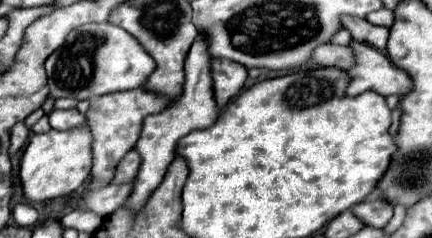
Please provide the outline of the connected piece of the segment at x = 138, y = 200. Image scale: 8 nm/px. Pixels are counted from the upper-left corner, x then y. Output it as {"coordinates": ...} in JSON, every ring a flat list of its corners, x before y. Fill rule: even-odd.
{"coordinates":[[203,33,197,35,197,39,193,41,189,55,185,59,185,85,183,85,183,93,179,97,173,99,173,103,169,103,161,113,157,115,149,115,143,121,143,131,137,139,135,149,141,153,141,169,139,175,135,177,135,185,133,185,133,193,127,199,125,207,129,209,141,209,147,201,147,195,153,193,155,187,159,187,159,183,163,181,163,175,169,167,169,163,175,157,175,147,177,141,181,137,185,137,187,133,191,133,193,129,203,129,209,127,211,123,215,123,219,117,219,109,217,103,213,99,213,77,211,77,211,55,207,53,207,37,203,37]]}

